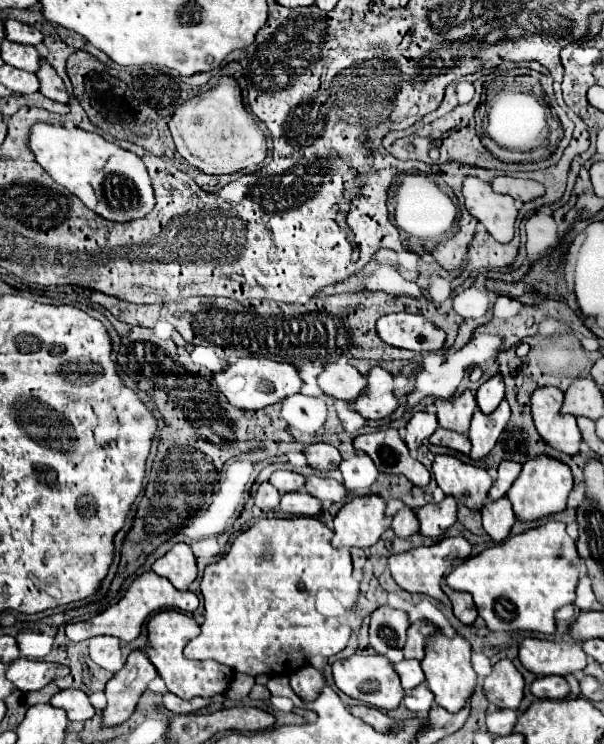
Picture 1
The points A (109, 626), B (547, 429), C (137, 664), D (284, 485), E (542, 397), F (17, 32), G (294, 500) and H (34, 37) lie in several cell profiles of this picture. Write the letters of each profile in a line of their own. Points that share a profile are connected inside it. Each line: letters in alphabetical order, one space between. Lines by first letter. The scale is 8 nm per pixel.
A
B E
C
D
F H
G

